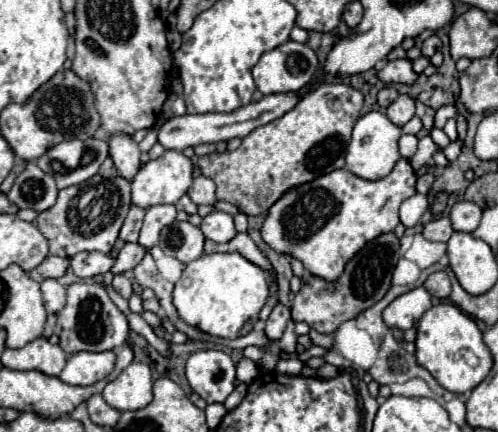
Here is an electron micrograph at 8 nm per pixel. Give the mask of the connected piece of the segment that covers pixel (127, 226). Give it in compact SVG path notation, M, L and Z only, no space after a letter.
M132 206L128 216L126 216L126 220L124 220L124 226L120 230L120 240L124 240L124 242L138 242L142 220L144 220L144 208Z

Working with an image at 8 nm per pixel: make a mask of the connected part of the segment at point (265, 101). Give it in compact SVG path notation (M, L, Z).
M298 92L270 94L270 96L264 96L258 102L250 102L248 106L242 106L242 108L238 108L234 112L228 112L228 114L196 114L196 116L184 114L184 116L178 116L178 118L170 118L160 126L158 142L164 148L184 150L188 146L198 146L198 144L204 144L204 142L220 142L220 140L228 142L232 138L244 138L252 130L256 130L258 126L264 126L264 124L284 116L286 112L290 112L300 100L302 100L302 96Z

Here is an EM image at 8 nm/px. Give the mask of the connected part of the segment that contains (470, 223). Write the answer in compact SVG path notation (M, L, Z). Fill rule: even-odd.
M466 200L456 202L450 212L452 228L456 232L474 232L476 226L480 224L480 216L482 216L482 208L476 206L474 202L466 202Z

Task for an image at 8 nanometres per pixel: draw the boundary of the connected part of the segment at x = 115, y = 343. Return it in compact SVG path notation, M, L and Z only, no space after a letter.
M70 284L68 302L58 312L54 334L60 338L60 348L68 354L74 354L80 350L104 352L104 350L120 348L128 340L130 324L128 324L128 318L110 300L102 284Z

